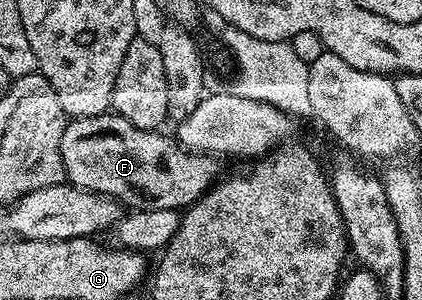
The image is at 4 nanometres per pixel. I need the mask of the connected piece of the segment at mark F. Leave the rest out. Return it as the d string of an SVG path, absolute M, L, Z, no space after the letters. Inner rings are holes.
M116 114L70 119L61 143L65 180L118 200L129 210L184 210L217 183L222 161L216 156L186 152L172 135L163 133L145 132Z

